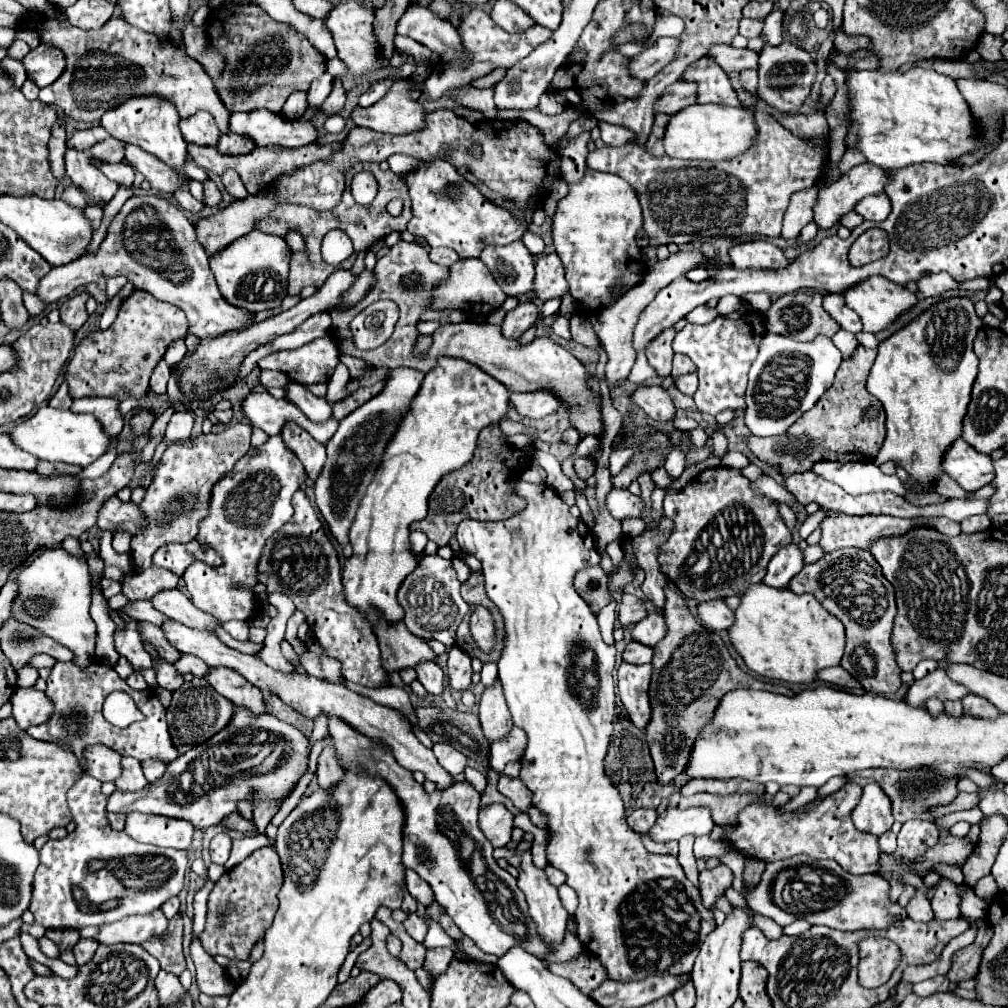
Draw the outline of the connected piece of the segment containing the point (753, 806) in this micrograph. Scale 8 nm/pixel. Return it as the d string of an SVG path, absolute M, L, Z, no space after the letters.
M848 781L838 793L828 795L818 805L800 807L796 811L782 813L778 807L766 807L754 801L738 813L736 829L728 835L728 841L746 857L760 859L764 863L804 853L816 859L834 859L852 875L876 873L880 869L878 837L858 831L850 819L850 813L858 805L860 797L860 785Z

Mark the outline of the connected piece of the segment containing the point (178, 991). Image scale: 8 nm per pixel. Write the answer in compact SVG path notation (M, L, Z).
M160 971L156 977L156 991L160 999L160 1007L176 1007L184 1001L186 991L182 989L178 977L168 975L166 971Z

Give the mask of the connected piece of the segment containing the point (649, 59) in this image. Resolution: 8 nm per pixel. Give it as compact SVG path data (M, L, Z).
M662 37L642 53L628 59L626 67L628 73L638 81L652 79L674 55L674 47L678 47L678 39L674 37Z

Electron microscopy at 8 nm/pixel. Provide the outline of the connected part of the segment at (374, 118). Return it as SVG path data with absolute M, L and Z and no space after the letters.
M396 81L390 91L368 109L354 109L352 119L360 127L368 127L372 131L390 133L390 135L406 135L422 131L426 121L426 111L420 103L412 103L406 99L406 91L410 91L408 81Z

